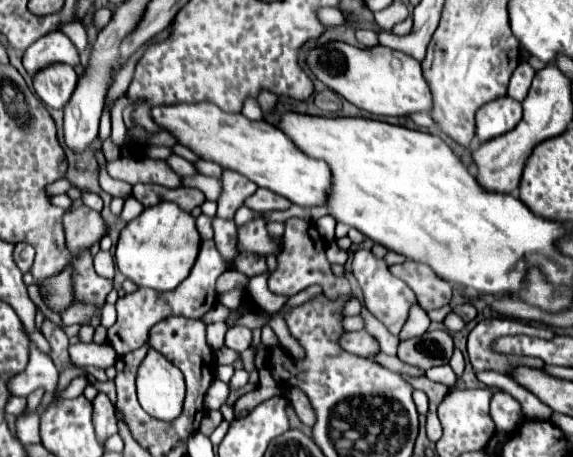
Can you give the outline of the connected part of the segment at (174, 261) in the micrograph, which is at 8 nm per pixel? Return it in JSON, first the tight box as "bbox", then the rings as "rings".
{"bbox":[115,202,201,290],"rings":[[[173,202],[145,208],[121,230],[115,252],[117,268],[139,288],[145,286],[153,290],[175,290],[189,276],[197,260],[199,240],[201,236],[197,232],[195,216],[191,216],[191,212],[183,212]]]}

